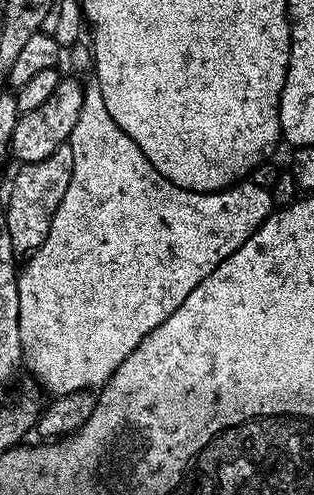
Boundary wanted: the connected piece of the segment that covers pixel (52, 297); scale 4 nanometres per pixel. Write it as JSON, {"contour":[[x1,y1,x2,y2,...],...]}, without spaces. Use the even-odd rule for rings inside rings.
{"contour":[[96,81,85,83,83,109,79,109,79,121,75,121,75,129,71,129,71,137,67,145,73,151,71,185,67,185,67,193,63,193,63,201,59,201,59,209,55,209,55,217,51,221,47,241,43,241,43,245,39,245,39,249,24,260,17,277,19,337,23,363,27,371,29,367,30,373,50,391,50,396,53,397,104,387,105,382,119,369,119,365,123,365,123,361,131,357,131,353,140,345,143,337,147,337,147,333,163,325,163,321,167,321,167,317,171,317,171,313,175,313,175,309,179,309,179,305,187,301,191,289,195,289,195,285,202,283,224,259,231,257,231,253,235,253,235,249,239,249,243,241,250,239,259,229,259,225,263,225,263,221,275,210,271,192,267,189,259,189,259,185,255,185,252,181,234,183,224,191,188,191,167,181,167,177,163,177,163,173,159,173,159,169,155,169,155,165,147,161,139,145,135,145,135,141,131,141,131,137,127,137,127,133,123,133,123,129,115,125,115,117,107,113,107,105,103,105,101,87]]}

